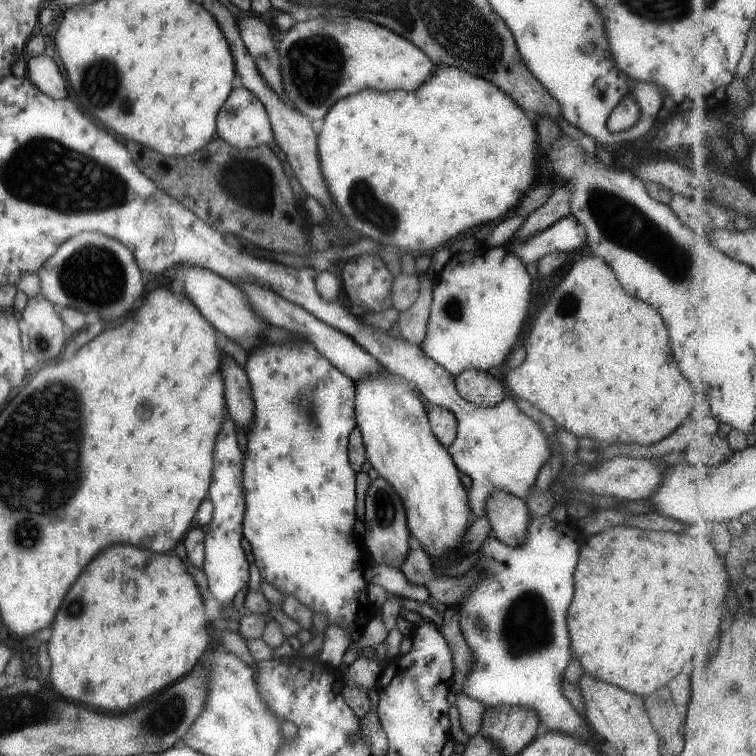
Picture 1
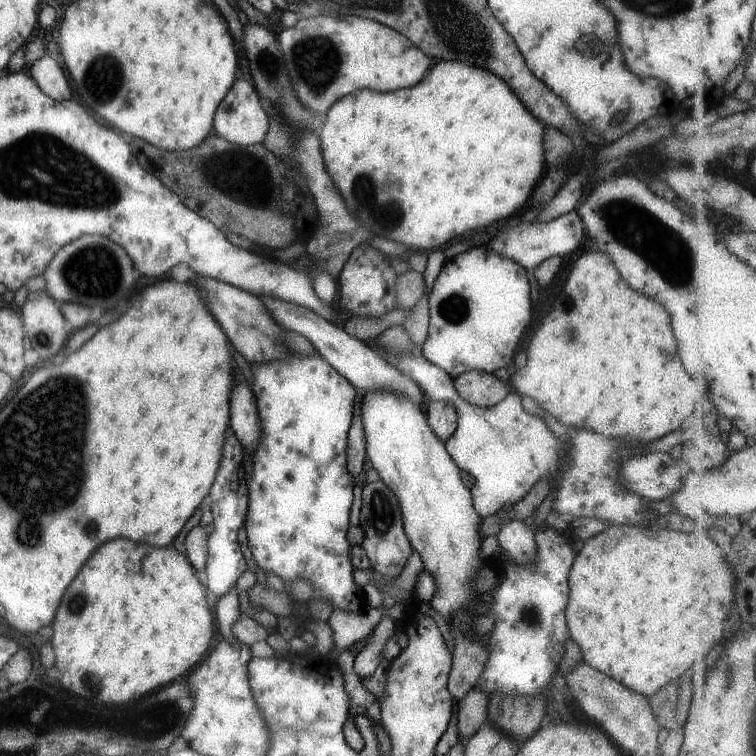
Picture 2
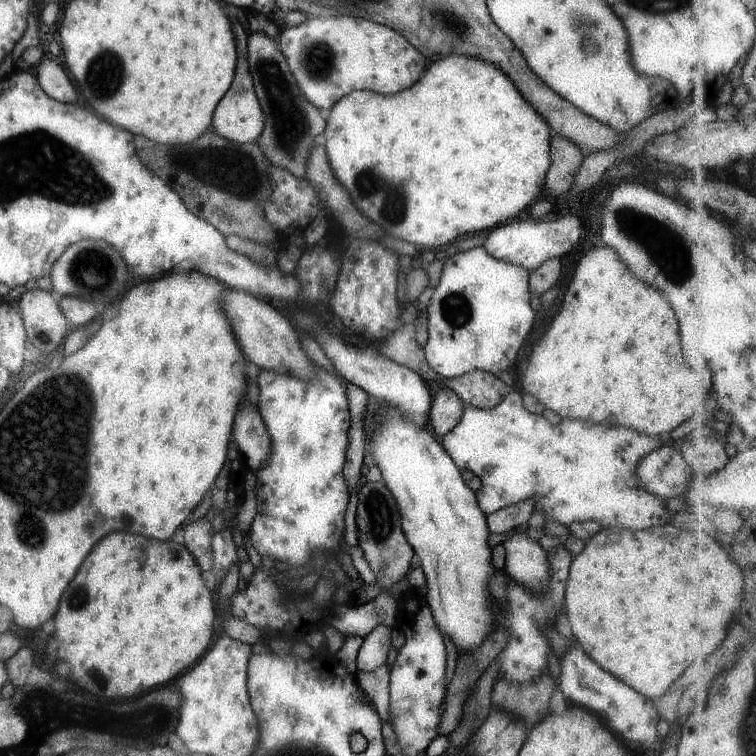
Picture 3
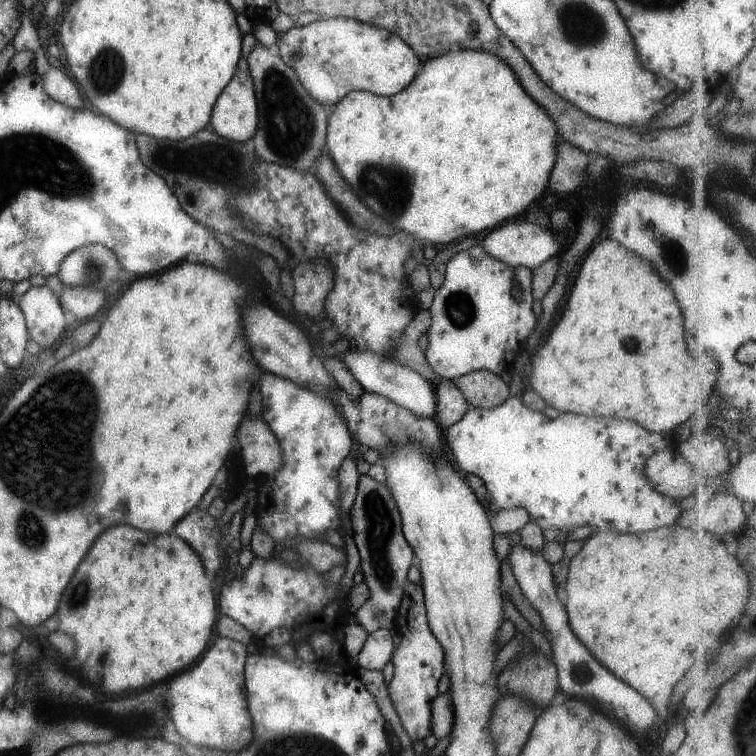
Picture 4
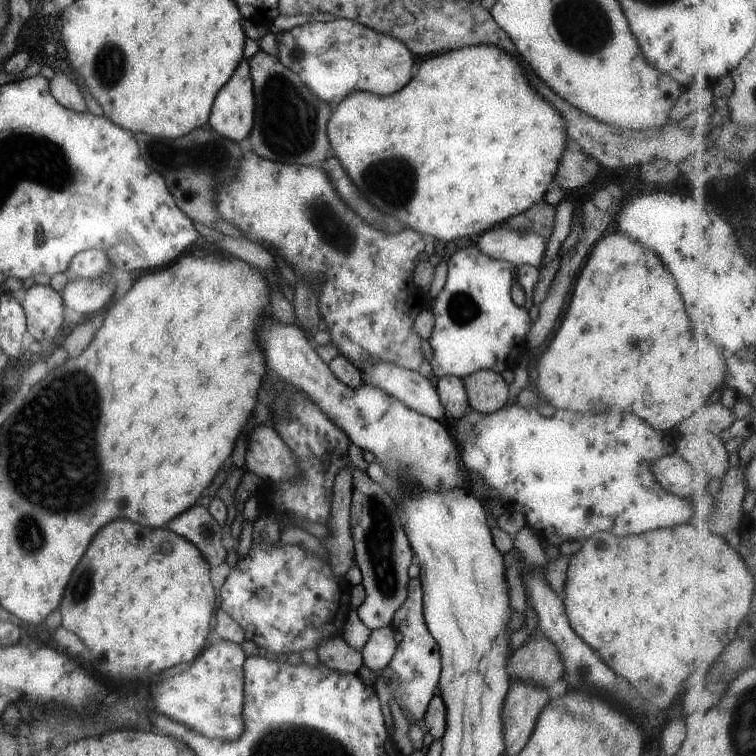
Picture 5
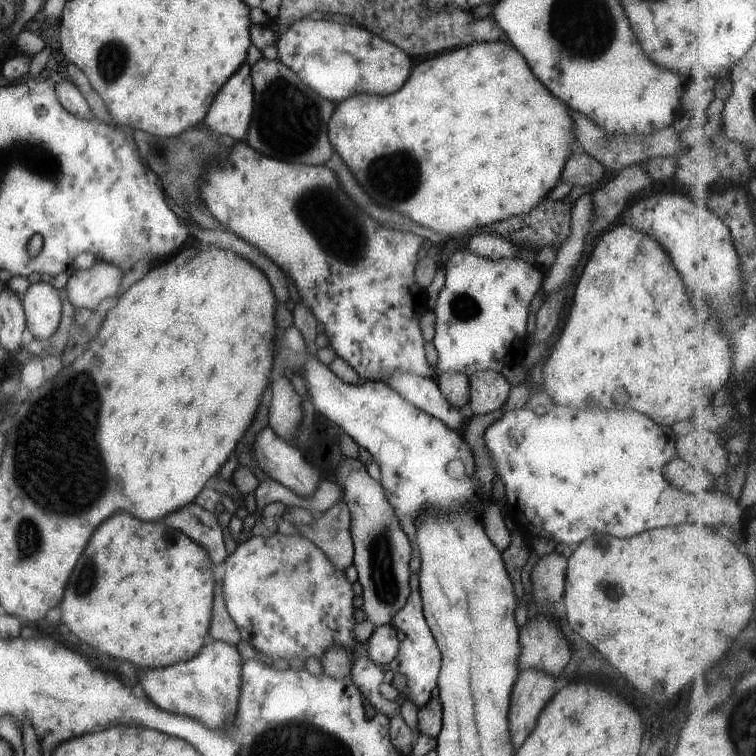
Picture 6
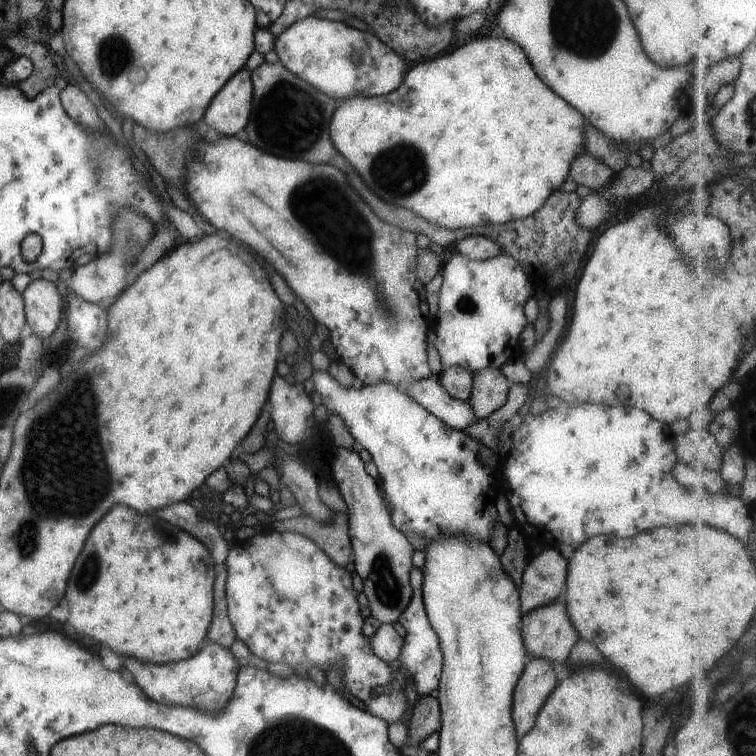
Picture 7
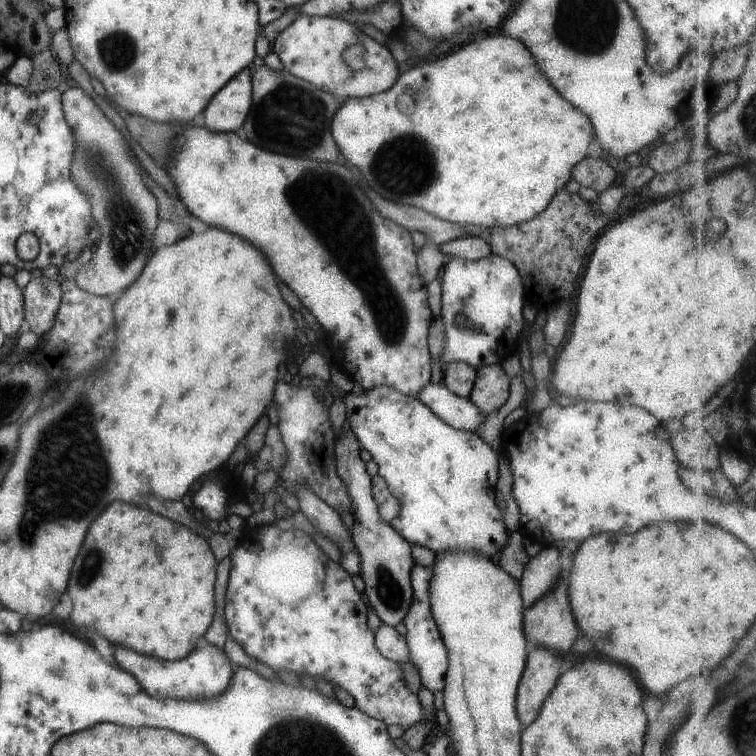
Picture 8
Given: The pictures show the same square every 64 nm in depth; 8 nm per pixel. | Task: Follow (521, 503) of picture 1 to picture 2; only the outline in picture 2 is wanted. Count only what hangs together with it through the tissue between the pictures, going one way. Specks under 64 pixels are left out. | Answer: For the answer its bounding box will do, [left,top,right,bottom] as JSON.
[496,515,537,563]

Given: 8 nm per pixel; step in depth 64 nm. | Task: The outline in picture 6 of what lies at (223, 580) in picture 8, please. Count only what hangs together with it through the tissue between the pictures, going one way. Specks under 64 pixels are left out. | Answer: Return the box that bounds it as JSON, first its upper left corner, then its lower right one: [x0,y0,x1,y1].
[210,582,241,646]

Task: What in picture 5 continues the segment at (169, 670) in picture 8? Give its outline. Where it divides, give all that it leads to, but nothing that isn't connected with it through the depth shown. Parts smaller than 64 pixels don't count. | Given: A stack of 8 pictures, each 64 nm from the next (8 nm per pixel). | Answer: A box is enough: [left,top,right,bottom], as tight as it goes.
[150,638,246,740]

